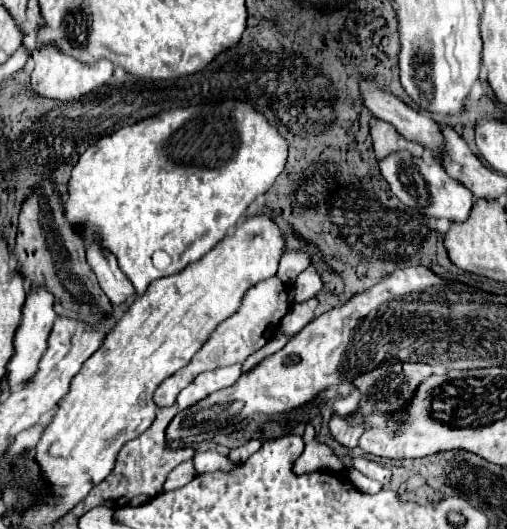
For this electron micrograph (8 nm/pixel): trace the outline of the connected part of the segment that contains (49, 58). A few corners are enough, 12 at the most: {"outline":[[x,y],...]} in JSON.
{"outline":[[55,43],[33,51],[37,95],[65,101],[107,87],[113,63],[89,65]]}

